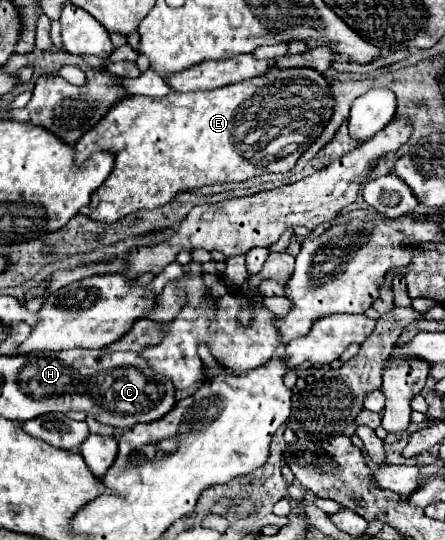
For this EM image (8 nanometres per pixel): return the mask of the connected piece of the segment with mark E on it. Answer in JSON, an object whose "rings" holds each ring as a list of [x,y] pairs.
{"rings":[[[274,68],[272,72],[266,72],[264,76],[252,78],[252,80],[244,80],[238,84],[230,84],[230,86],[222,86],[216,90],[198,90],[198,92],[176,92],[170,90],[170,94],[162,96],[162,98],[150,98],[150,96],[126,96],[122,100],[118,100],[102,118],[100,124],[96,124],[92,130],[88,130],[78,142],[76,142],[76,164],[84,162],[90,154],[98,152],[98,150],[112,150],[116,154],[116,164],[112,174],[104,180],[104,184],[92,194],[92,202],[88,208],[88,216],[94,220],[102,220],[102,222],[116,222],[120,218],[124,218],[124,214],[142,210],[142,208],[158,208],[160,204],[166,204],[168,200],[172,200],[172,196],[180,190],[192,190],[192,188],[200,188],[206,184],[222,184],[222,182],[242,182],[248,180],[252,176],[260,176],[266,172],[288,172],[294,168],[296,160],[316,142],[316,138],[322,134],[322,130],[326,128],[326,124],[330,122],[334,112],[334,98],[332,98],[332,90],[328,80],[314,68]]]}

